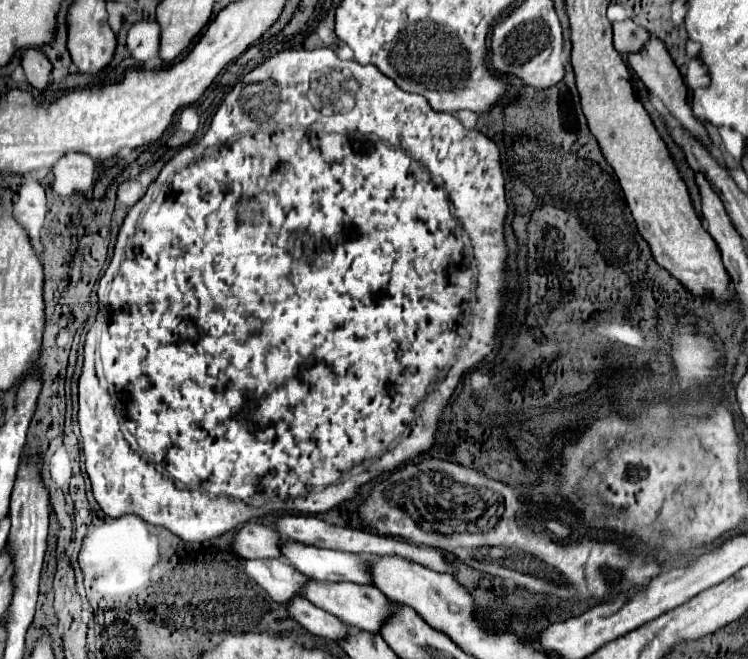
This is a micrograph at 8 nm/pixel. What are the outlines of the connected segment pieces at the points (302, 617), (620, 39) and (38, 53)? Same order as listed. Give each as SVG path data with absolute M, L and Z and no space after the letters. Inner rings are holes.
M302 597L288 603L288 613L298 623L302 623L310 633L318 637L326 637L332 641L344 641L352 633L352 629L346 623L342 623L336 615L326 613L324 609L316 607L314 603Z
M632 19L614 23L614 47L620 55L640 51L644 43L648 43L648 39L650 39L650 33L644 27L636 25Z
M24 49L22 51L22 69L32 87L36 87L36 89L48 87L52 65L42 49Z

